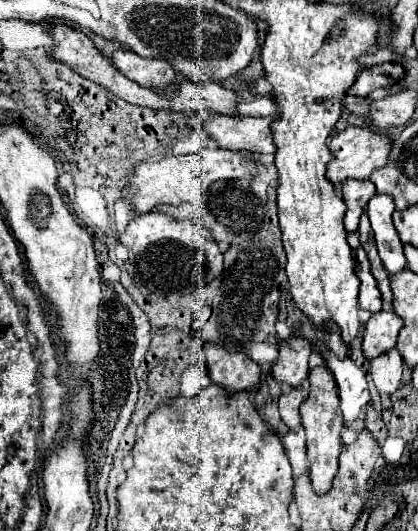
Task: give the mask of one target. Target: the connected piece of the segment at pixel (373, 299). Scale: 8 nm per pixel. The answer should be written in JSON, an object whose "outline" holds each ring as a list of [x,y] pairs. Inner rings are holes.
{"outline":[[[353,231],[347,235],[347,243],[351,245],[355,253],[355,273],[359,275],[359,305],[371,313],[377,313],[381,309],[381,293],[377,289],[377,281],[371,275],[367,255],[359,243],[359,231]]]}

